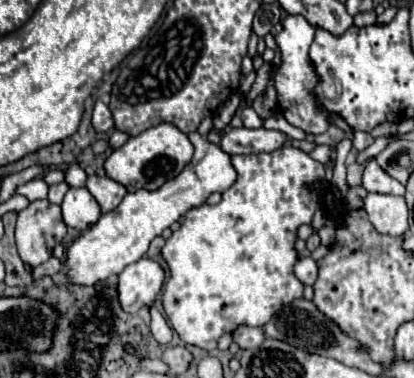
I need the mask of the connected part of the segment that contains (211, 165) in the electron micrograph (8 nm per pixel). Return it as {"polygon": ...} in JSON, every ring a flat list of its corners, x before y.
{"polygon":[[196,131,188,137,196,151,192,161,176,177,168,179,154,191,140,189,136,193,128,193,116,209,102,213,100,219,72,243,66,259,70,281,78,285,94,285,94,281,118,275,126,265,144,257,150,241,156,235,162,235,162,231,178,221,186,211,204,205,210,193,224,193,234,185,236,169,230,163,230,155]]}

